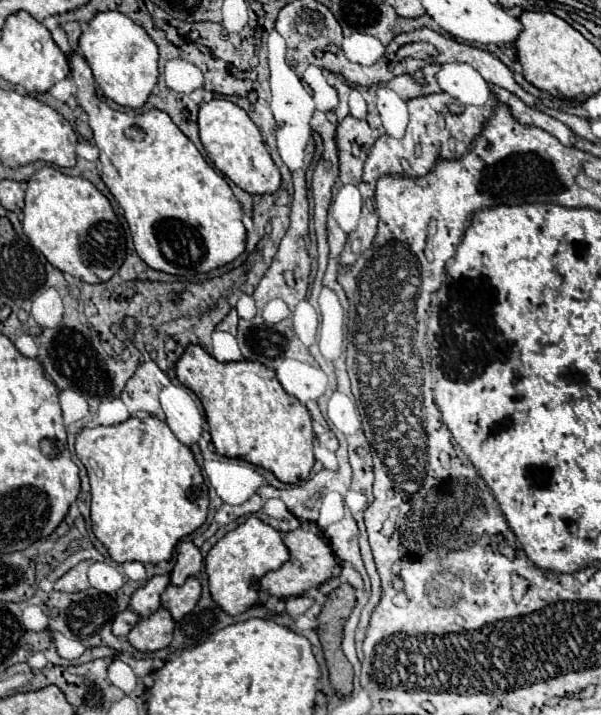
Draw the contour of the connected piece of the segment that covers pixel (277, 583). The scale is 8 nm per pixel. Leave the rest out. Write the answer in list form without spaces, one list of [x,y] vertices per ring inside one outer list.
[[[299,526],[297,530],[291,530],[283,536],[291,558],[279,568],[269,572],[267,576],[263,576],[261,580],[261,590],[269,590],[273,596],[277,598],[287,598],[287,596],[301,596],[305,590],[313,588],[313,586],[321,586],[323,582],[327,582],[333,576],[333,568],[337,566],[337,558],[329,546],[329,542],[315,532],[315,528],[311,526]]]

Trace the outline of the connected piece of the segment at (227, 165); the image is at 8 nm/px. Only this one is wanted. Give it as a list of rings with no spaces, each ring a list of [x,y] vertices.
[[[213,98],[201,106],[197,123],[207,158],[241,190],[249,194],[259,194],[259,196],[273,194],[279,190],[281,186],[279,168],[269,156],[259,128],[251,122],[251,118],[241,106],[225,98]]]

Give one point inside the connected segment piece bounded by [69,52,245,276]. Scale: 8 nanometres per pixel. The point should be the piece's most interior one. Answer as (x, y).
(184, 219)

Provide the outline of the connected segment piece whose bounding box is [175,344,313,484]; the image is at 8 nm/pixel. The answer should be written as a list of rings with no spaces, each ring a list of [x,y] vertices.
[[[189,344],[175,364],[177,380],[197,394],[205,408],[215,450],[273,472],[285,484],[305,480],[313,468],[313,428],[307,408],[289,398],[273,370],[259,362],[217,362],[199,344]]]

